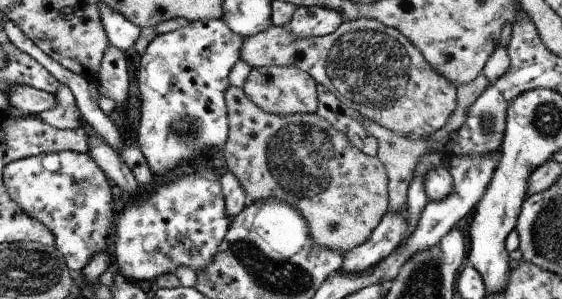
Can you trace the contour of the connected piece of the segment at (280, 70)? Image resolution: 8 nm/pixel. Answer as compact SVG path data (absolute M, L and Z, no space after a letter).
M270 66L252 68L241 86L246 97L270 115L287 116L294 114L314 114L317 110L317 83L298 67Z

